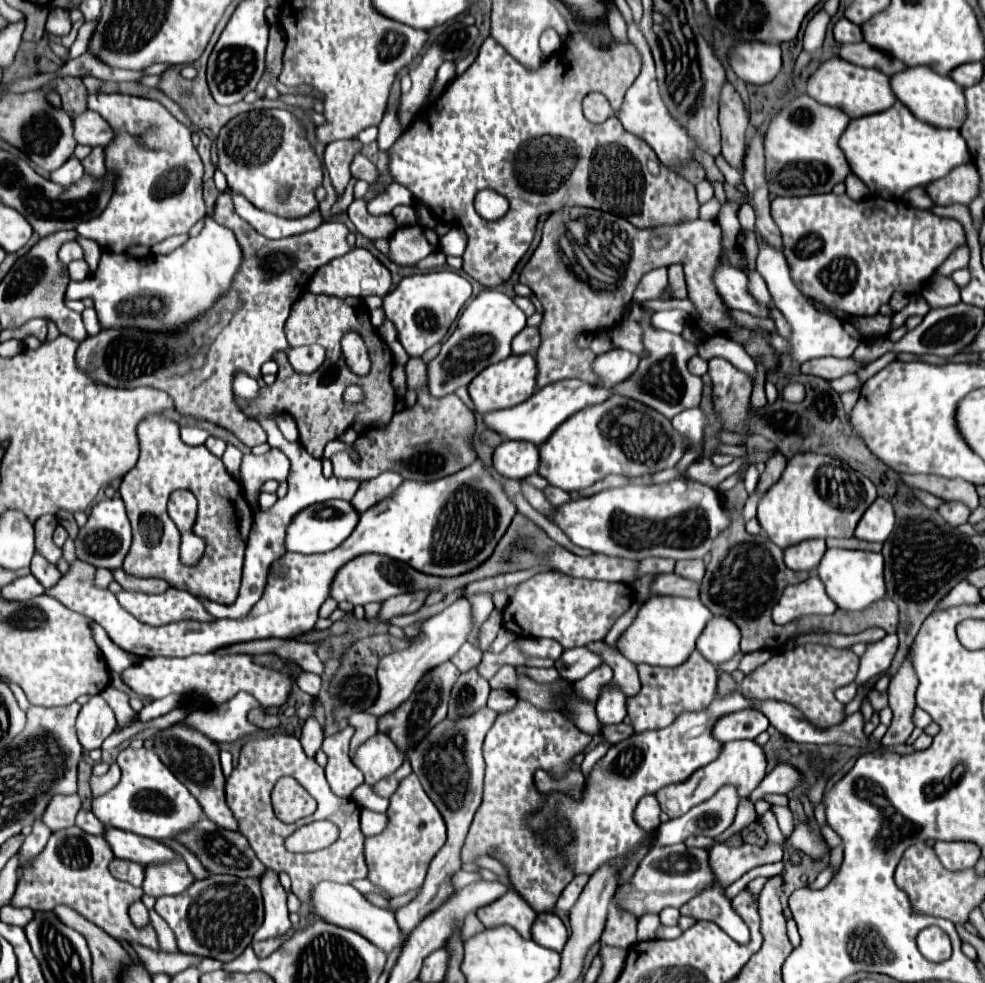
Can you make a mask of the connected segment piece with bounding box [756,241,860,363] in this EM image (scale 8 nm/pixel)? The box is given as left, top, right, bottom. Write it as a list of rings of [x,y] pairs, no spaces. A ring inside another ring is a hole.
[[[762,241],[758,245],[756,269],[764,277],[768,289],[770,289],[774,307],[782,311],[782,315],[786,317],[786,321],[790,325],[790,337],[788,337],[790,351],[788,351],[788,355],[792,361],[804,363],[804,361],[816,359],[816,357],[828,357],[828,355],[850,357],[854,353],[854,349],[860,345],[860,333],[854,329],[854,325],[850,321],[826,317],[826,315],[818,313],[816,309],[812,309],[812,305],[806,303],[806,297],[802,297],[802,293],[794,287],[794,283],[790,279],[788,265],[786,265],[786,259],[784,259],[780,249],[774,249],[772,245],[766,245],[766,241]]]

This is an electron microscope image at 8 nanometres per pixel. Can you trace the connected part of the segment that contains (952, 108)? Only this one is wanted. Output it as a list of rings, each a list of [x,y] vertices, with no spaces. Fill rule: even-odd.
[[[918,65],[918,67],[910,67],[902,73],[892,75],[890,81],[892,81],[892,89],[896,97],[924,123],[944,127],[944,129],[960,129],[964,125],[968,117],[966,97],[964,97],[964,89],[952,77],[940,75],[926,65]]]

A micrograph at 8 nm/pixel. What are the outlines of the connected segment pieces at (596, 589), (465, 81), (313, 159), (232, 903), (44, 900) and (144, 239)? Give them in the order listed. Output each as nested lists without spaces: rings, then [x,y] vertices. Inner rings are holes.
[[[536,573],[516,587],[502,615],[504,629],[518,637],[548,637],[564,649],[602,641],[612,623],[630,607],[634,591],[626,583],[574,579],[562,573]]]
[[[572,33],[568,37],[568,41],[564,43],[564,47],[560,51],[556,51],[554,55],[548,57],[548,61],[544,61],[540,65],[540,69],[528,69],[524,67],[522,63],[518,63],[512,55],[508,55],[500,43],[496,43],[492,37],[484,39],[482,47],[480,47],[480,53],[476,57],[476,61],[460,75],[456,77],[440,97],[436,97],[434,101],[428,101],[422,109],[428,109],[428,111],[420,111],[414,121],[410,123],[410,129],[406,129],[406,133],[402,133],[402,137],[388,149],[392,161],[388,165],[388,175],[392,181],[404,185],[416,199],[416,203],[428,207],[428,211],[434,215],[434,219],[438,223],[444,223],[444,225],[452,225],[452,227],[462,227],[466,233],[468,233],[468,247],[466,247],[466,253],[464,253],[464,271],[480,281],[484,287],[496,287],[504,281],[510,279],[516,263],[524,257],[524,253],[528,251],[530,243],[532,243],[532,237],[534,237],[534,231],[536,231],[536,223],[538,223],[538,217],[542,213],[550,213],[550,211],[560,211],[562,209],[562,203],[564,207],[590,207],[590,209],[600,209],[600,211],[610,211],[614,215],[620,215],[624,217],[626,221],[630,221],[632,225],[636,227],[654,227],[654,225],[674,225],[674,223],[680,223],[680,221],[690,221],[690,219],[698,219],[698,207],[700,203],[696,201],[696,189],[690,181],[682,179],[682,177],[676,177],[672,171],[660,167],[660,173],[658,175],[652,175],[648,171],[648,161],[650,159],[656,159],[654,151],[650,149],[650,145],[646,145],[644,141],[640,141],[640,137],[634,137],[630,131],[626,131],[622,127],[622,123],[618,121],[616,115],[612,115],[610,119],[606,119],[604,123],[600,125],[594,125],[590,121],[586,121],[586,117],[582,115],[582,99],[592,93],[592,91],[600,91],[608,97],[614,113],[620,111],[622,107],[622,101],[624,101],[624,93],[626,89],[634,83],[634,79],[638,77],[640,73],[640,67],[642,67],[642,57],[638,53],[638,49],[634,49],[632,41],[618,41],[618,39],[612,39],[608,47],[600,47],[596,45],[590,37],[586,37],[584,33]],[[482,189],[494,189],[498,191],[500,195],[504,195],[508,201],[510,201],[510,209],[504,217],[500,217],[498,221],[484,221],[476,211],[474,211],[474,197],[478,191]]]
[[[268,109],[234,117],[218,135],[218,157],[218,169],[226,175],[228,189],[242,193],[258,209],[284,219],[306,217],[318,209],[314,191],[322,185],[322,163],[290,111]],[[282,185],[292,187],[284,203],[276,199],[276,191]]]
[[[210,875],[202,881],[196,881],[180,895],[158,897],[156,913],[176,933],[178,949],[182,953],[194,953],[228,963],[250,945],[254,931],[262,925],[264,905],[260,881],[252,877],[240,879],[234,875]]]
[[[68,827],[58,833],[52,833],[46,849],[18,873],[18,887],[12,897],[12,905],[30,907],[34,911],[54,909],[64,903],[82,913],[88,921],[94,921],[114,939],[124,939],[128,943],[138,943],[148,949],[160,951],[158,935],[148,923],[146,927],[136,927],[128,915],[132,901],[142,897],[142,889],[132,887],[130,883],[118,881],[108,865],[114,861],[114,853],[104,837],[88,835],[80,827]]]
[[[130,95],[128,121],[122,121],[122,125],[116,125],[112,129],[114,129],[114,141],[106,145],[106,167],[110,167],[118,177],[116,193],[102,215],[76,225],[78,235],[94,239],[100,247],[104,247],[104,251],[124,253],[130,245],[136,243],[156,245],[166,237],[188,233],[190,227],[206,215],[204,199],[202,199],[204,167],[198,151],[190,141],[192,135],[190,129],[186,129],[176,117],[172,117],[162,103],[144,97],[132,97],[132,95]]]

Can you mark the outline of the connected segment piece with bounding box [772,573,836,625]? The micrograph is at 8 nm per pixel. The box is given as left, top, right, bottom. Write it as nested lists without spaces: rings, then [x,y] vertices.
[[[812,573],[806,581],[784,589],[772,617],[776,625],[786,625],[804,615],[832,615],[834,611],[836,603],[826,595],[820,577]]]

